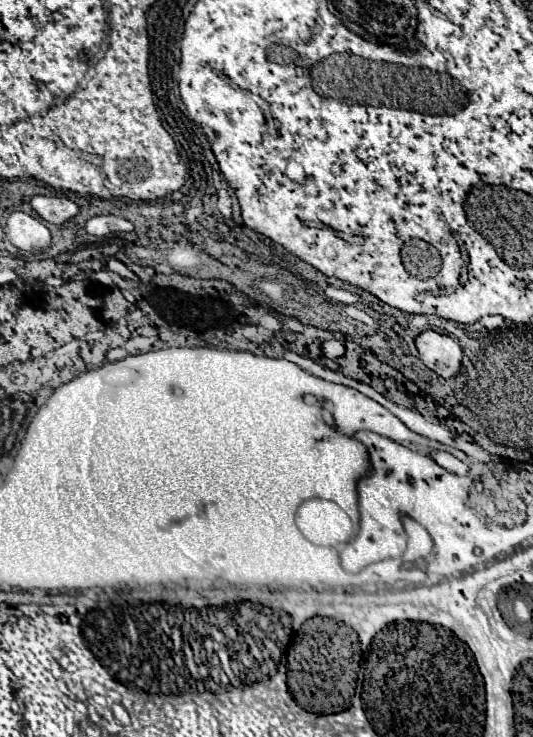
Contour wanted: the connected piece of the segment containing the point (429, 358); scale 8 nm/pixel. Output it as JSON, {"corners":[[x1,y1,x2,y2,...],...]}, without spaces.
{"corners":[[425,330,415,338,415,346,419,352,419,360,435,374,443,378,457,376,463,352,453,338,433,330]]}

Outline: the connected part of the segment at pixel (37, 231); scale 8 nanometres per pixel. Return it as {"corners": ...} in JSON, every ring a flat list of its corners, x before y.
{"corners":[[13,212,9,216,7,236,13,246,25,252,37,252,51,244,51,234,47,226,25,212]]}

